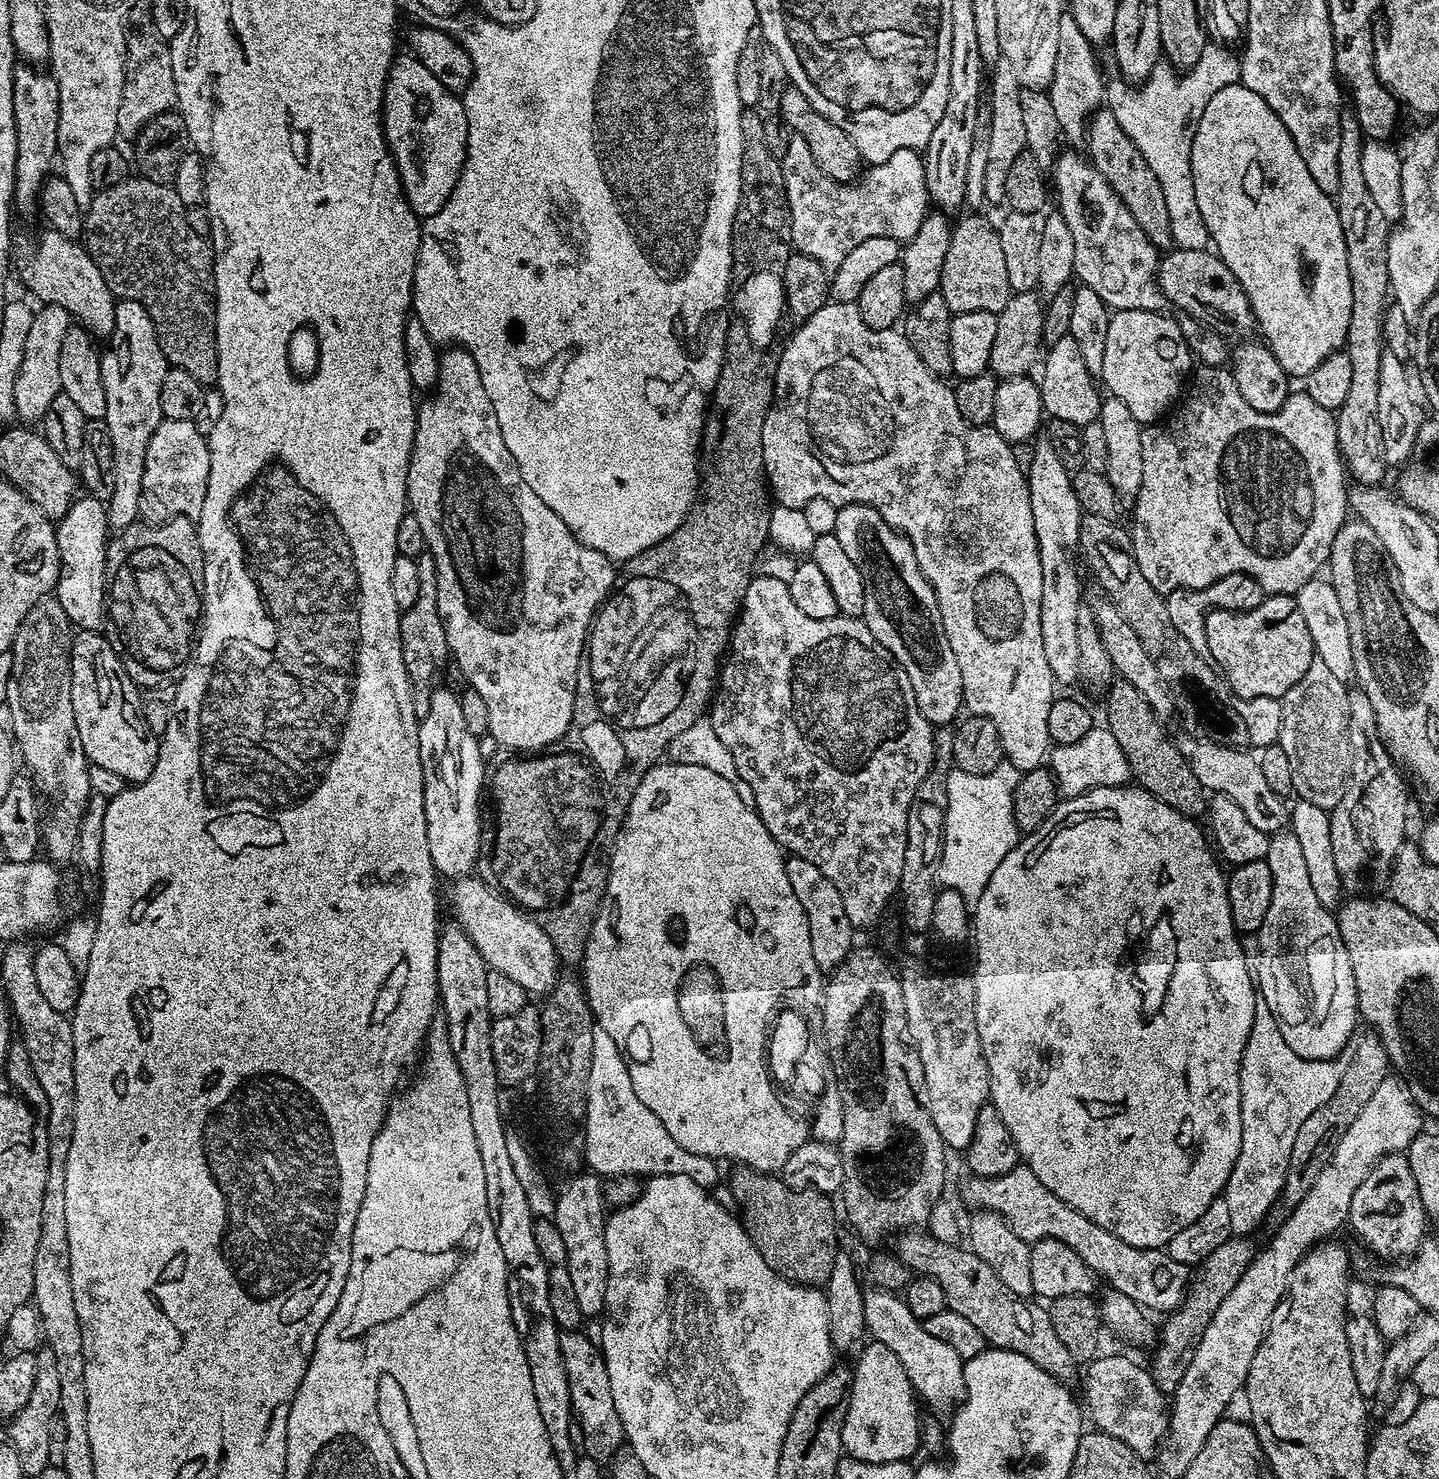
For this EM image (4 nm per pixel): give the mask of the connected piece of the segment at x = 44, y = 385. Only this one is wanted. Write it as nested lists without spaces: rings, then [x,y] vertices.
[[[44,304],[35,309],[30,334],[27,335],[26,348],[23,351],[22,366],[18,370],[17,382],[14,384],[14,406],[21,421],[43,421],[50,404],[61,393],[62,378],[58,371],[58,361],[66,330],[73,327],[73,324],[74,317],[57,304]]]

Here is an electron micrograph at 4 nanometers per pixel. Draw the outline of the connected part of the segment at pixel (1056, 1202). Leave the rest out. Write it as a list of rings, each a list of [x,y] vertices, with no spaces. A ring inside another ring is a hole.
[[[1018,1166],[1005,1176],[969,1175],[967,1179],[964,1196],[973,1204],[971,1207],[985,1212],[999,1212],[1018,1238],[1031,1242],[1049,1236],[1058,1238],[1058,1242],[1066,1242],[1066,1246],[1070,1246],[1107,1287],[1126,1294],[1126,1298],[1145,1310],[1153,1308],[1156,1312],[1167,1314],[1176,1311],[1183,1302],[1190,1283],[1189,1265],[1174,1262],[1167,1251],[1159,1248],[1139,1248],[1130,1246],[1130,1242],[1122,1242],[1122,1238],[1090,1222],[1090,1218],[1078,1214],[1078,1210],[1046,1190],[1046,1186],[1034,1178],[1027,1166]]]

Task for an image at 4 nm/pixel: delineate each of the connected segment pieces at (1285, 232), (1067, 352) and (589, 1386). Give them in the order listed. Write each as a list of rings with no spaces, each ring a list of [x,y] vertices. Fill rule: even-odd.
[[[1231,84],[1226,90],[1218,90],[1210,102],[1206,102],[1206,110],[1202,110],[1202,118],[1198,118],[1195,130],[1192,131],[1192,149],[1190,150],[1190,166],[1194,174],[1194,198],[1198,198],[1198,211],[1202,213],[1202,222],[1208,231],[1211,247],[1222,262],[1238,278],[1242,290],[1252,307],[1256,319],[1256,328],[1263,343],[1278,358],[1278,366],[1289,378],[1307,378],[1330,354],[1345,347],[1350,330],[1350,266],[1346,266],[1346,238],[1342,238],[1342,222],[1338,222],[1338,210],[1335,199],[1322,192],[1321,187],[1314,182],[1302,156],[1294,144],[1289,130],[1282,124],[1282,119],[1266,104],[1254,90],[1245,84]]]
[[[1063,336],[1058,338],[1058,342],[1047,345],[1039,372],[1038,385],[1043,411],[1051,419],[1070,422],[1079,429],[1100,419],[1101,389],[1090,372],[1086,370],[1086,361],[1082,358],[1082,350],[1078,350],[1078,342],[1074,342],[1072,336]],[[1096,384],[1098,389],[1096,389]]]
[[[564,1330],[560,1334],[560,1353],[566,1366],[566,1382],[570,1386],[570,1402],[575,1423],[581,1424],[585,1434],[587,1459],[611,1461],[618,1446],[625,1443],[618,1410],[614,1410],[614,1397],[610,1391],[610,1374],[606,1374],[604,1354],[597,1341],[583,1336],[580,1330]]]

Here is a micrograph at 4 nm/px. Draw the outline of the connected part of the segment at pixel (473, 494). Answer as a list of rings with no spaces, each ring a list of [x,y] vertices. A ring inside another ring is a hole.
[[[448,348],[440,352],[440,369],[438,382],[434,391],[427,398],[419,401],[416,410],[416,433],[414,446],[410,454],[408,467],[408,503],[411,515],[418,518],[422,525],[422,535],[426,538],[427,555],[434,558],[436,581],[438,582],[438,614],[442,618],[442,626],[446,630],[446,642],[451,659],[466,674],[468,687],[476,690],[489,710],[489,726],[487,735],[496,739],[501,749],[517,748],[520,754],[536,754],[541,750],[551,749],[565,739],[572,726],[572,711],[576,701],[576,685],[582,672],[582,661],[586,655],[586,641],[592,627],[592,621],[605,600],[608,599],[617,583],[613,561],[598,550],[580,543],[580,539],[571,532],[526,486],[526,478],[518,470],[518,462],[514,462],[514,454],[510,454],[510,446],[506,446],[506,438],[502,438],[502,426],[498,426],[498,414],[494,414],[494,406],[486,394],[486,386],[482,386],[482,374],[478,374],[478,362],[471,351],[464,348]]]

